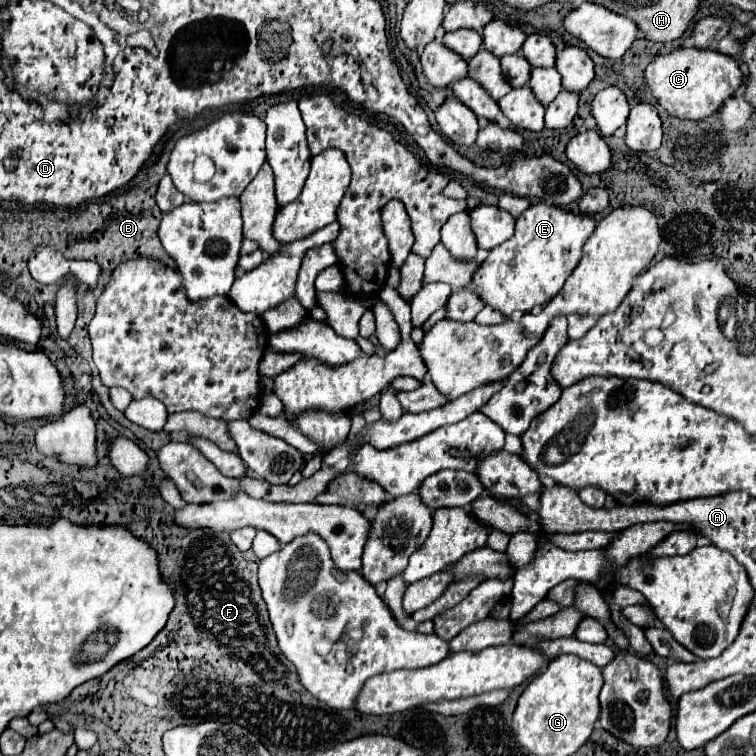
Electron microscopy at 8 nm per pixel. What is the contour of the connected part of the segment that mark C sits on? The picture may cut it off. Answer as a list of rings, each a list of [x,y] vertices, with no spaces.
[[[680,47],[666,55],[656,55],[656,59],[646,67],[644,79],[652,89],[656,101],[678,119],[704,119],[714,115],[724,99],[732,97],[742,83],[740,63],[724,53],[696,47]]]

